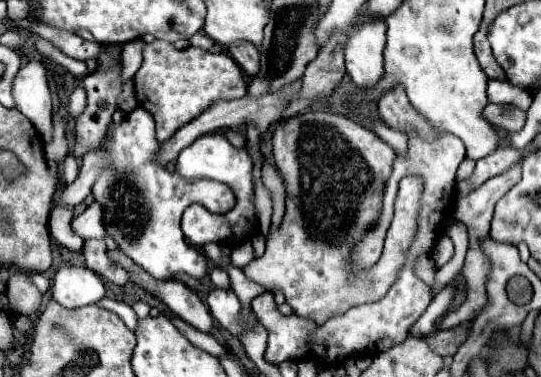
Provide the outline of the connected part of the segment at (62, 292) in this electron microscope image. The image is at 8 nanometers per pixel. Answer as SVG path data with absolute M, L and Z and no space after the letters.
M64 266L54 276L52 296L64 308L72 310L72 308L96 304L104 298L104 294L106 294L106 286L102 278L88 268Z

